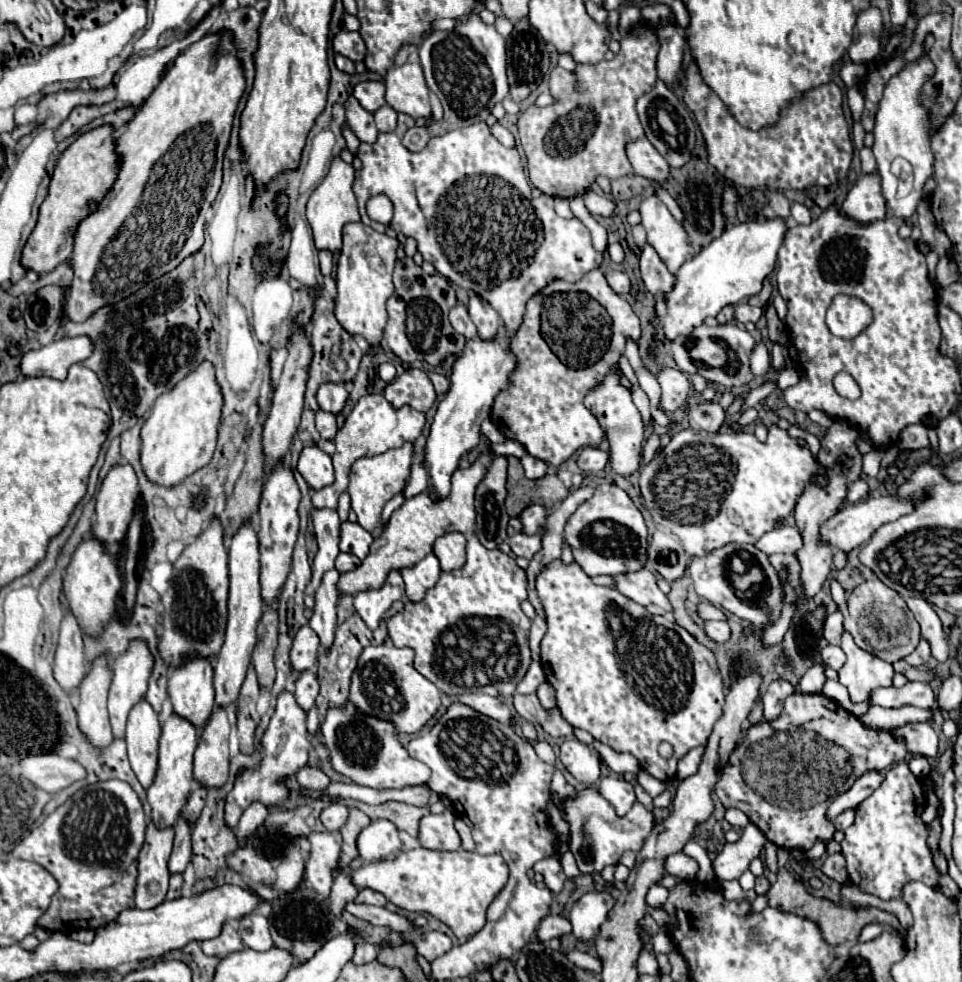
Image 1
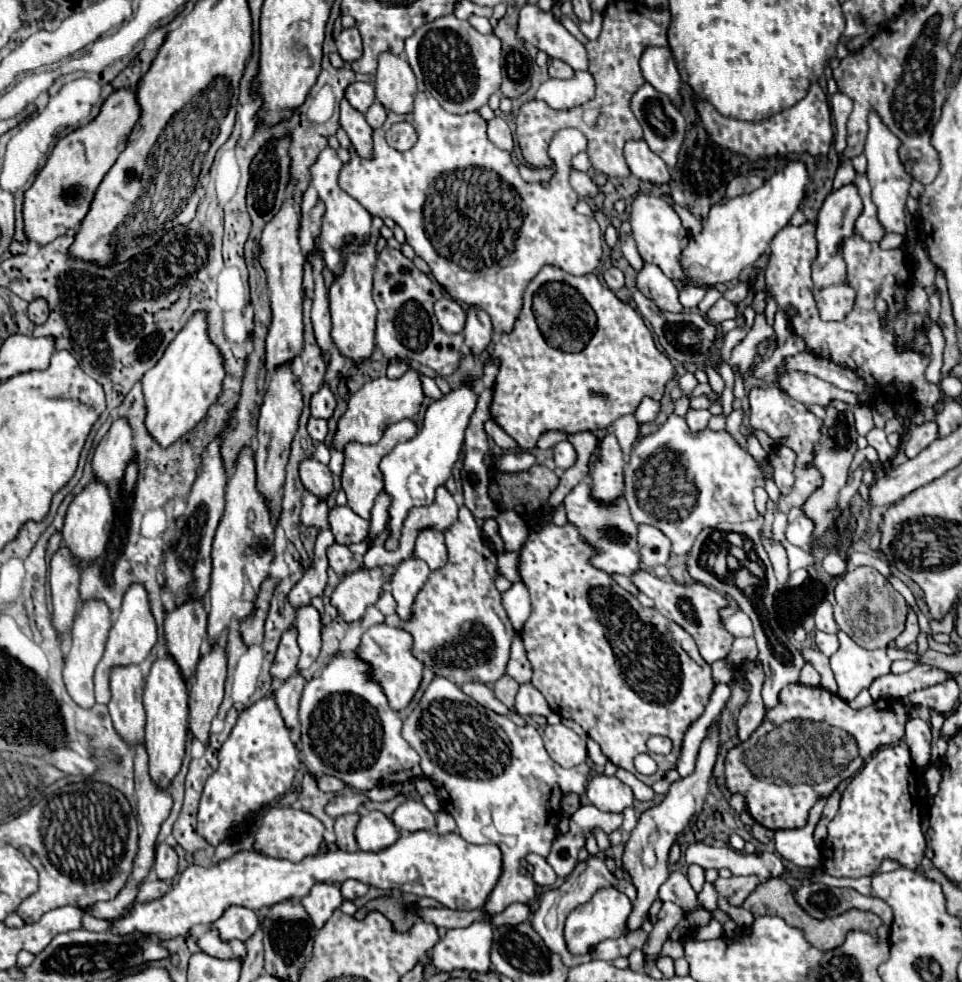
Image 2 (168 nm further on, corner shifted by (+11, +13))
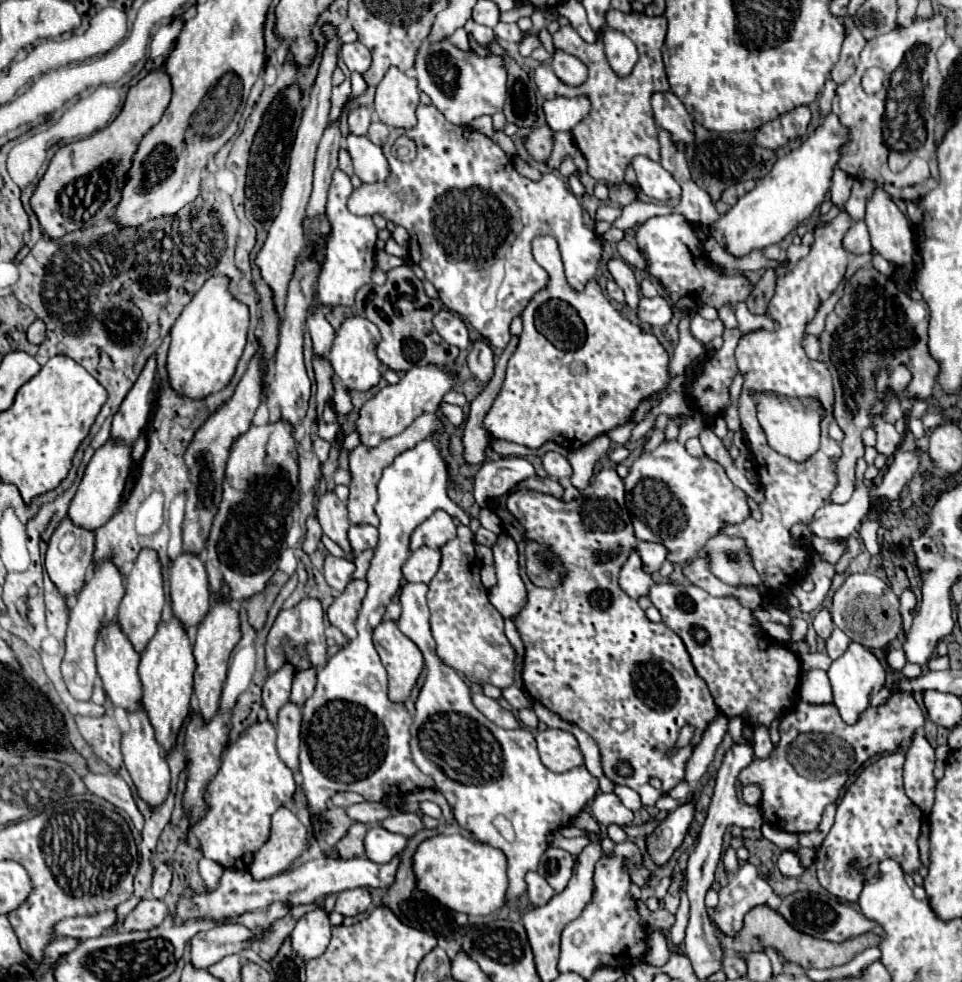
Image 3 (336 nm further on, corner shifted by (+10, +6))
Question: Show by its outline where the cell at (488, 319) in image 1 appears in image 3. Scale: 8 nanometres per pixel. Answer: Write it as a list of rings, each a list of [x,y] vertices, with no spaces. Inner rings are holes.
[[[484,339],[472,341],[470,353],[468,353],[468,367],[482,383],[490,381],[494,373],[494,353]]]

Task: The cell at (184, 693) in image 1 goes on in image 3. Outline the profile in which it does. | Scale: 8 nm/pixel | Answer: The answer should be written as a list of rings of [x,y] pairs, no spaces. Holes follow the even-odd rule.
[[[182,553],[170,567],[172,613],[188,631],[208,615],[210,587],[200,557]]]

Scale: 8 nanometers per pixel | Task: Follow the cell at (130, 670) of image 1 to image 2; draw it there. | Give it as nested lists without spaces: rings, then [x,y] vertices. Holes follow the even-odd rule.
[[[133,582],[123,596],[119,616],[109,632],[105,656],[95,668],[95,698],[97,698],[97,702],[107,704],[107,700],[111,698],[109,684],[107,684],[107,672],[111,672],[111,664],[141,664],[147,658],[147,654],[151,652],[151,648],[155,646],[155,642],[157,642],[157,624],[151,614],[151,602],[149,602],[147,590],[143,584]]]

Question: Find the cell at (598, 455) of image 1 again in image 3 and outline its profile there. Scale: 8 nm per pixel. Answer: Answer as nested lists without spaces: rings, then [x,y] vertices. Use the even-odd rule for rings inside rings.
[[[546,453],[542,457],[542,463],[544,463],[544,469],[548,473],[548,477],[554,477],[554,479],[562,479],[562,477],[570,477],[572,475],[572,467],[568,463],[566,457],[562,457],[560,453]]]

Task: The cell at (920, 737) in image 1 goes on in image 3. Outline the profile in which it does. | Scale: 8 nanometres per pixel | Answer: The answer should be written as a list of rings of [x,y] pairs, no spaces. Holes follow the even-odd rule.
[[[916,733],[906,753],[904,789],[906,795],[922,809],[924,815],[932,811],[932,803],[934,803],[934,787],[936,787],[936,781],[932,777],[934,761],[936,759],[932,745],[922,733]]]

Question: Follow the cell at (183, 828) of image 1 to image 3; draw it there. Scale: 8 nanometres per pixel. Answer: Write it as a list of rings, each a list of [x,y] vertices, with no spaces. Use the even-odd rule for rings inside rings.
[[[160,863],[154,871],[154,879],[152,879],[152,895],[162,899],[168,889],[170,889],[170,883],[172,883],[172,871],[168,867],[168,863]]]

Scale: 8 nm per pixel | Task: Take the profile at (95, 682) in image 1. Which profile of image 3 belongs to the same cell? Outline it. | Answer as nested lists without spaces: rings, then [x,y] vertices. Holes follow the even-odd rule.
[[[104,561],[94,567],[92,577],[86,581],[82,591],[76,595],[76,605],[70,611],[70,621],[68,621],[68,635],[66,635],[66,655],[62,661],[62,675],[66,681],[66,687],[70,695],[78,701],[90,701],[92,697],[92,687],[98,677],[96,671],[96,635],[104,623],[112,623],[112,619],[118,613],[118,605],[124,595],[124,585],[122,585],[122,575],[118,569]]]

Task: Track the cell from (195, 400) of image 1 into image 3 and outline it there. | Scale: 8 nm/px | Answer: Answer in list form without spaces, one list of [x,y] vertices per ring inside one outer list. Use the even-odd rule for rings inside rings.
[[[210,277],[192,297],[190,305],[184,307],[170,331],[172,341],[166,361],[170,387],[188,399],[206,399],[208,395],[222,391],[236,371],[236,363],[246,345],[246,331],[248,307],[228,293],[226,277]]]

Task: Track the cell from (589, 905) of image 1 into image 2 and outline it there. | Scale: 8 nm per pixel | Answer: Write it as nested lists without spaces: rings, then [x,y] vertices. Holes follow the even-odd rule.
[[[603,888],[599,890],[587,904],[575,908],[569,916],[567,916],[567,922],[565,922],[565,944],[567,944],[567,950],[573,954],[573,956],[579,956],[579,954],[587,954],[593,950],[593,946],[597,946],[599,942],[607,940],[607,938],[619,938],[623,934],[627,934],[627,918],[631,914],[631,902],[629,898],[619,892],[617,888]]]

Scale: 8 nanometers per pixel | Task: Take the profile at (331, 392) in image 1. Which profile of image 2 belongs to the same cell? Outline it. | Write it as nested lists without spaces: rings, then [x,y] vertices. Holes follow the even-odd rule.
[[[321,386],[321,390],[311,398],[311,416],[313,418],[325,418],[329,420],[333,416],[337,402],[327,386]]]

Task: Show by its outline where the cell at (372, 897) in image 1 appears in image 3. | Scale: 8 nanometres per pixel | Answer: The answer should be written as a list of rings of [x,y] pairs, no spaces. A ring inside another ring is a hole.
[[[360,887],[360,889],[348,889],[348,891],[338,893],[334,909],[346,917],[346,915],[358,915],[358,913],[366,911],[370,907],[370,903],[372,903],[372,899],[370,899],[368,889]]]

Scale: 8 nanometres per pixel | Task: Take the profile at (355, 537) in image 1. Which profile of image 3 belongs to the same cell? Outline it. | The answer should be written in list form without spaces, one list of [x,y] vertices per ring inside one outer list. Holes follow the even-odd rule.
[[[350,525],[348,539],[354,549],[354,553],[360,553],[364,549],[374,549],[378,543],[378,531],[372,525]]]

